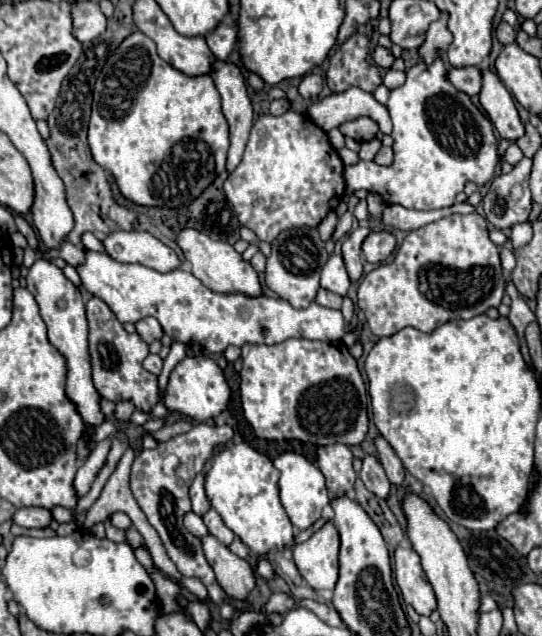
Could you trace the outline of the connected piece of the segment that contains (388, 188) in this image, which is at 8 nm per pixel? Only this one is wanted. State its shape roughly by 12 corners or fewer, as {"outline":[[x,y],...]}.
{"outline":[[418,62],[390,92],[394,162],[346,192],[438,210],[492,180],[490,120]]}

